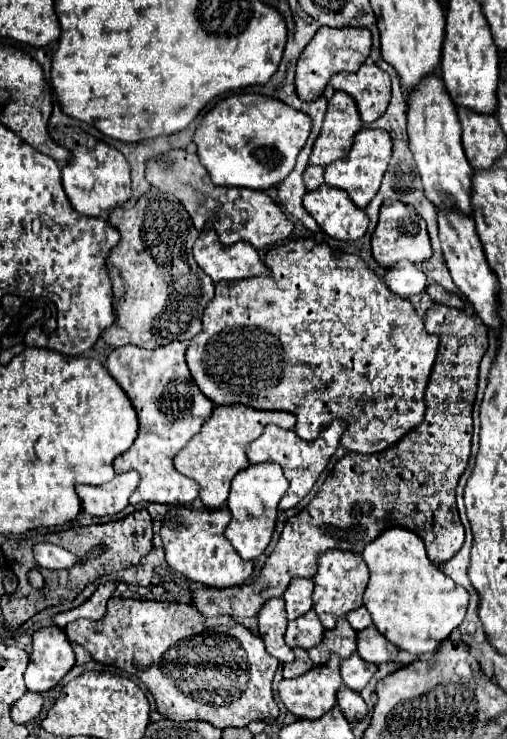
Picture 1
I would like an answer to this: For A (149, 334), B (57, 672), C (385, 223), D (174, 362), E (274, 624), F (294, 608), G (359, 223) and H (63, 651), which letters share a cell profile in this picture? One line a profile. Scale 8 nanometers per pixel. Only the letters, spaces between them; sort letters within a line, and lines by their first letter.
A
B H
C
D
E
F
G

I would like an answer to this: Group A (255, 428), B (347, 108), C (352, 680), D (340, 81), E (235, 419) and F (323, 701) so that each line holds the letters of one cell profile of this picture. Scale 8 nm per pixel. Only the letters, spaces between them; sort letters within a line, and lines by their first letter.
A E
B
C
D
F

